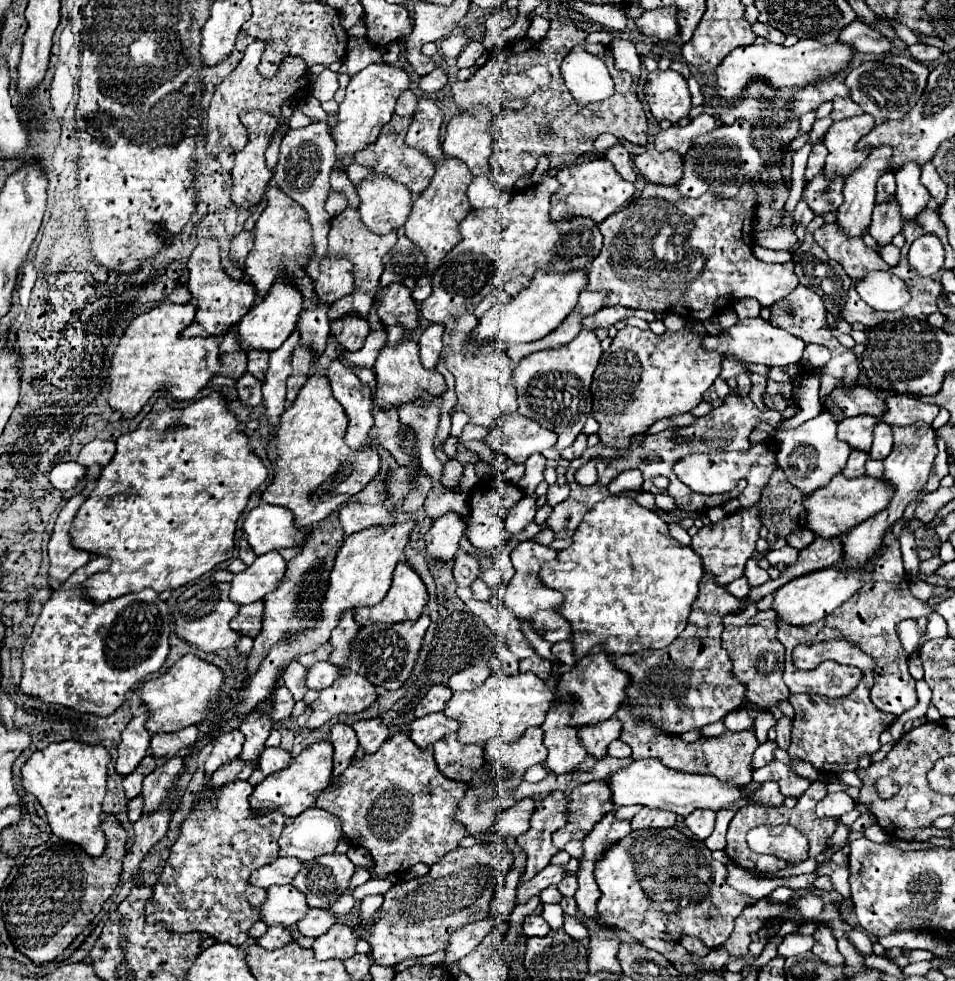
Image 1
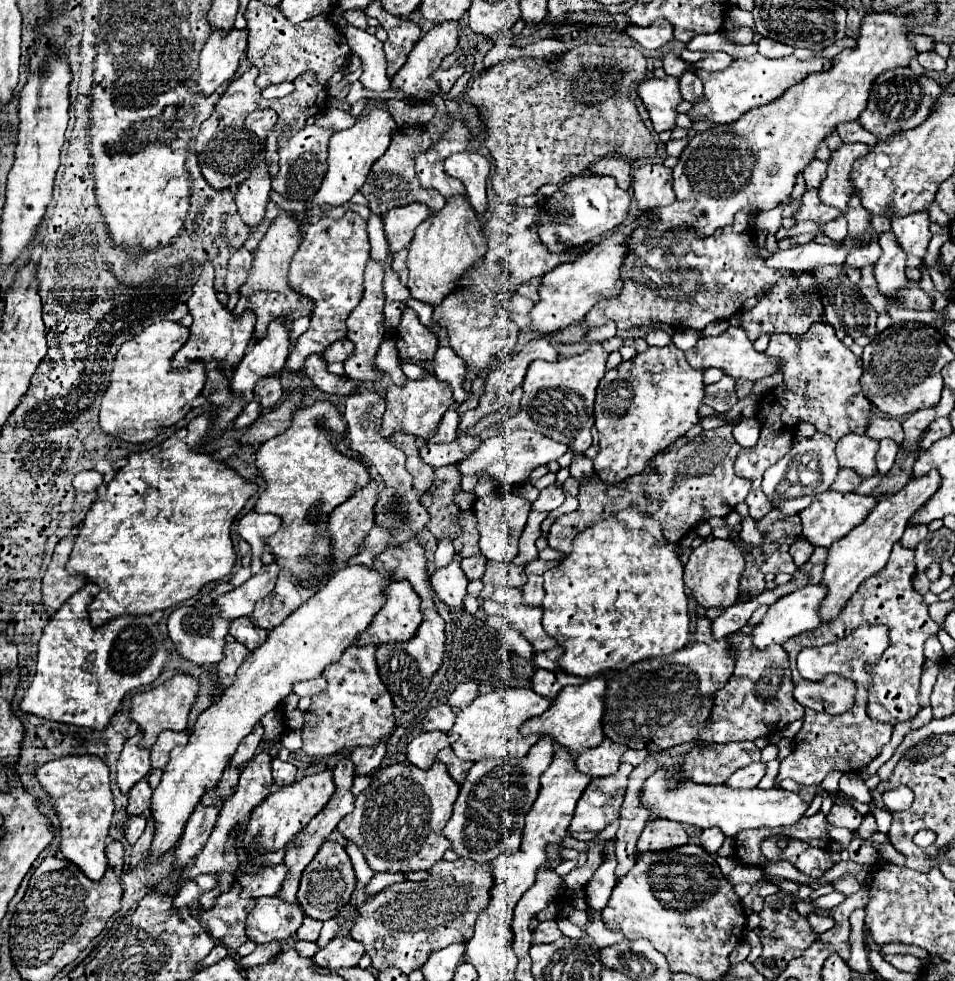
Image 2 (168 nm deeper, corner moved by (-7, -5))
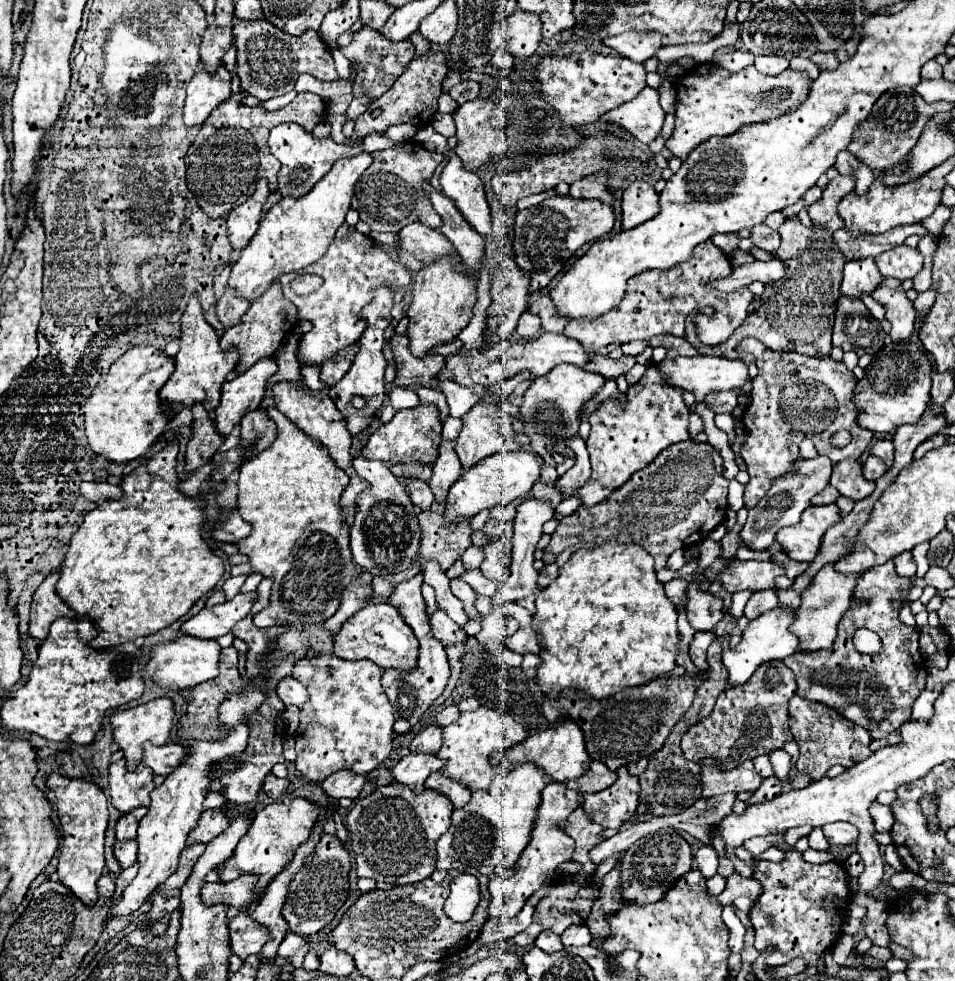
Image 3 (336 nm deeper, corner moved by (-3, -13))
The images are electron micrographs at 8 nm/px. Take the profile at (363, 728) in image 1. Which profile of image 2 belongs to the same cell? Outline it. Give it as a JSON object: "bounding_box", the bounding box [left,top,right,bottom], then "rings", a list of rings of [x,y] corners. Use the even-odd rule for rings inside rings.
{"bounding_box":[351,742,385,774],"rings":[[[379,742],[379,746],[361,746],[351,750],[351,760],[355,764],[355,774],[371,774],[377,770],[385,756],[385,742]]]}

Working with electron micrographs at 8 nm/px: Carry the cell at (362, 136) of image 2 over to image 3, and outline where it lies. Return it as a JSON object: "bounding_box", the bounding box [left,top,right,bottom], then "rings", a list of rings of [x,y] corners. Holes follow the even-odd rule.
{"bounding_box":[227,154,371,302],"rings":[[[361,154],[349,160],[337,160],[329,170],[327,178],[321,178],[317,186],[303,198],[283,198],[277,202],[261,220],[255,238],[251,238],[249,246],[241,250],[239,258],[231,268],[231,276],[227,286],[245,298],[247,302],[255,302],[271,282],[275,282],[281,274],[297,272],[315,260],[319,260],[331,240],[335,238],[337,228],[345,222],[345,214],[351,208],[351,196],[357,178],[371,166],[371,154]]]}

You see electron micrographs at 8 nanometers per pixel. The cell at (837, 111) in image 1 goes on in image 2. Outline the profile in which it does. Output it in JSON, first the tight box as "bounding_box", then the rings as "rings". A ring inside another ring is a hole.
{"bounding_box":[837,120,877,148],"rings":[[[859,120],[839,124],[837,132],[839,132],[839,136],[841,136],[843,142],[865,142],[869,148],[873,148],[875,142],[877,142],[877,138],[869,130],[865,130]]]}

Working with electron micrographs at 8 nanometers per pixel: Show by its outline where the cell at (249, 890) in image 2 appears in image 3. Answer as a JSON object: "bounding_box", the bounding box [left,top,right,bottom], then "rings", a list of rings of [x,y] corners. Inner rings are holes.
{"bounding_box":[201,874,257,910],"rings":[[[245,874],[227,884],[221,884],[221,882],[203,884],[201,898],[203,902],[207,902],[207,906],[227,904],[227,906],[235,906],[237,910],[243,910],[255,900],[255,886],[257,886],[257,878]]]}

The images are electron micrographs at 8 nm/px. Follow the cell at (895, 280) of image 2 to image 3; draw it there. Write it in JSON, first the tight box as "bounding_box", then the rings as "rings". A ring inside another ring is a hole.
{"bounding_box":[873,278,915,342],"rings":[[[885,278],[883,284],[873,294],[873,298],[887,308],[885,318],[893,324],[891,332],[889,332],[893,342],[905,342],[915,332],[913,302],[903,294],[903,290],[899,290],[899,284],[901,282],[895,280],[895,278]]]}

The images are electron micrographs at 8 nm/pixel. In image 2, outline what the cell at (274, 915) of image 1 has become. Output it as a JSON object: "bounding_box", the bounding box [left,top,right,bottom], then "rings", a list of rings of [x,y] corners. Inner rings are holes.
{"bounding_box":[247,896,305,944],"rings":[[[261,896],[247,916],[247,936],[257,944],[291,938],[305,914],[299,902],[283,902],[277,896]]]}

